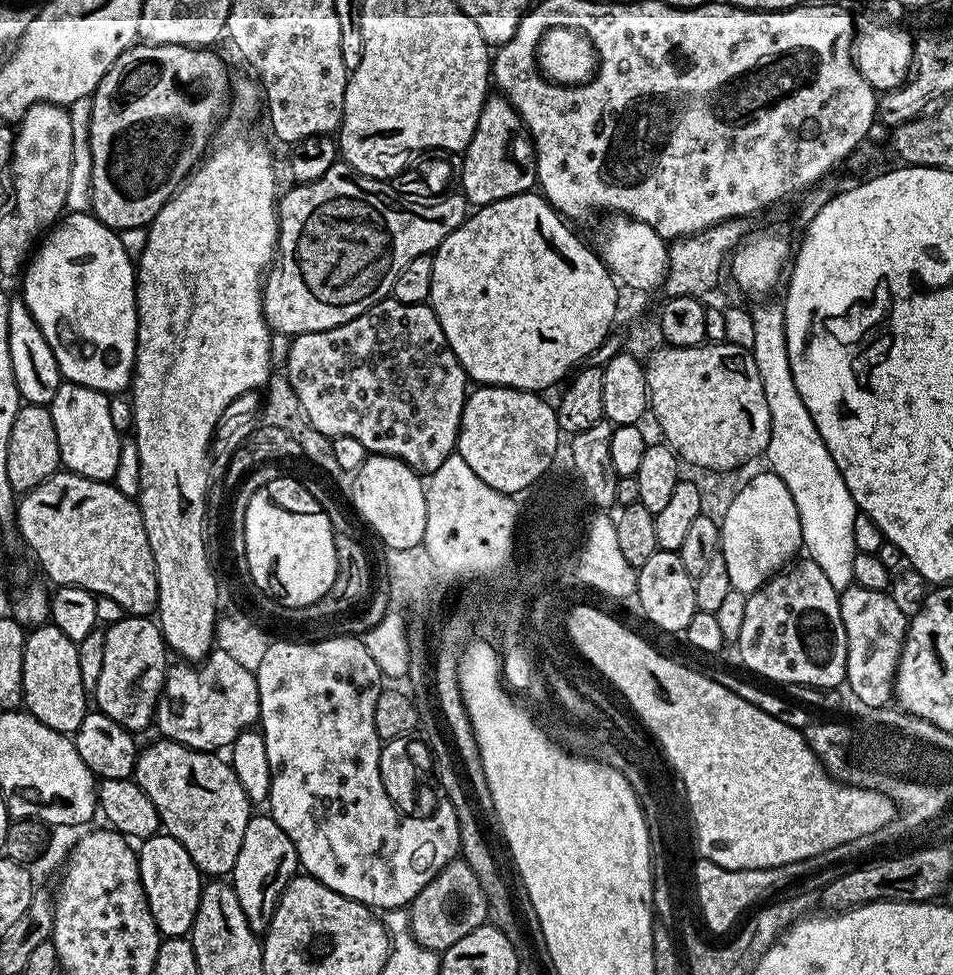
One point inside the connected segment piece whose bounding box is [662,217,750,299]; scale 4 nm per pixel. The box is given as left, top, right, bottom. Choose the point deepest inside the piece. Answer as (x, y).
(694, 268)

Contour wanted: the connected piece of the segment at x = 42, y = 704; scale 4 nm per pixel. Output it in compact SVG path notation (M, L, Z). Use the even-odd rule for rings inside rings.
M47 622L28 632L26 650L22 654L23 707L31 716L38 718L38 722L50 726L50 730L65 734L74 734L90 710L82 669L78 667L76 646L74 641L66 638L66 634L62 634L62 630L58 630L58 626Z

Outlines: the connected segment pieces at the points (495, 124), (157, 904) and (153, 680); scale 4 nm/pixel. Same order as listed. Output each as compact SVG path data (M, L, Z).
M502 94L489 95L482 106L482 114L478 114L478 126L474 130L474 138L470 138L468 147L464 149L464 170L460 174L459 191L468 199L469 205L483 206L493 204L502 198L517 196L523 192L533 191L536 183L536 150L534 141L527 131L522 130L520 115L516 113L512 103Z
M154 835L139 845L137 866L146 902L150 906L150 914L154 914L154 922L161 937L187 937L198 914L202 873L196 868L190 854L186 854L186 846L182 846L182 842L178 842L170 835Z
M125 615L107 625L104 637L106 655L102 658L102 674L98 674L96 683L95 707L106 714L106 718L114 718L126 731L140 734L143 728L153 727L156 703L164 690L164 678L170 667L164 635L155 619Z

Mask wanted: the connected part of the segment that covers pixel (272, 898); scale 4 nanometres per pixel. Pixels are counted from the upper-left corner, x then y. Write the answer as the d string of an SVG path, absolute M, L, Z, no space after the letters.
M253 814L246 826L246 838L242 838L242 850L238 850L238 862L234 862L230 873L230 883L238 898L238 906L242 906L242 914L246 914L246 922L250 922L253 932L263 934L268 930L276 903L284 887L297 875L300 859L294 850L294 842L274 822L270 814Z

